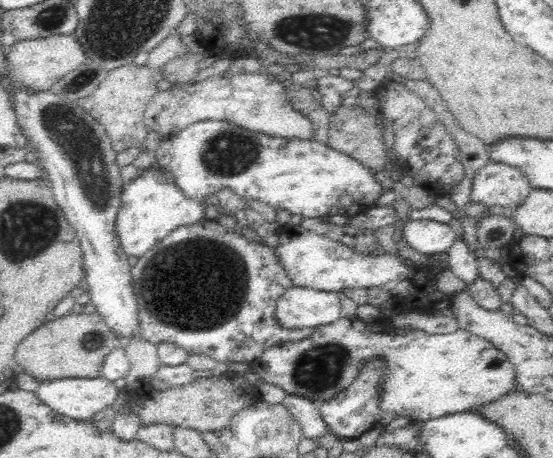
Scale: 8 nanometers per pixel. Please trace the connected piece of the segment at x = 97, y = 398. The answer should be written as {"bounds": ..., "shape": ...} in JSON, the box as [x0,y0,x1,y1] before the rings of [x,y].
{"bounds":[34,375,120,421],"shape":[[[101,375],[96,378],[61,378],[55,379],[55,381],[47,380],[41,381],[37,387],[37,391],[34,391],[35,395],[39,397],[43,403],[47,403],[53,411],[61,413],[61,415],[67,415],[71,419],[77,419],[77,421],[91,421],[92,417],[97,413],[108,409],[117,395],[119,395],[120,387],[118,384],[105,378]]]}

